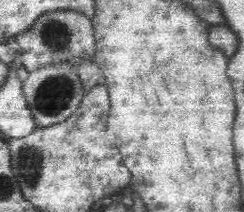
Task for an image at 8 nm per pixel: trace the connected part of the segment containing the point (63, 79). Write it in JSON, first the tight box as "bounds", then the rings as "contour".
{"bounds":[23,60,85,128],"contour":[[[73,60],[50,61],[29,72],[23,81],[23,93],[37,122],[37,128],[53,127],[69,119],[82,104],[85,88],[81,76],[74,70]]]}

